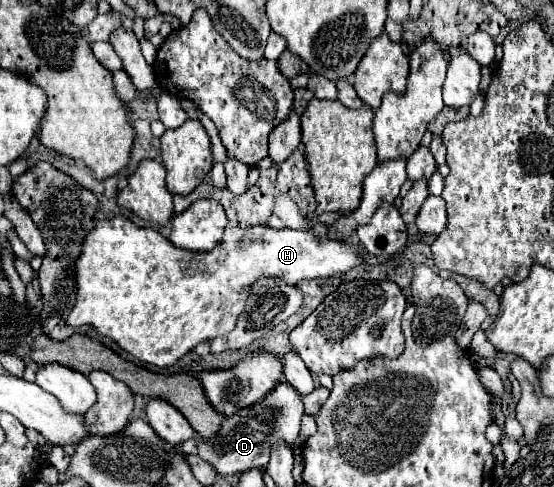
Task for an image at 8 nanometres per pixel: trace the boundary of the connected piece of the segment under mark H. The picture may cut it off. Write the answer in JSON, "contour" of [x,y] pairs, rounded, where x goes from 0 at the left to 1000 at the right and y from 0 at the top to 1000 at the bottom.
{"contour":[[[209,444],[202,452],[177,452],[148,501],[148,522],[137,538],[141,612],[123,649],[123,665],[159,665],[173,674],[177,686],[202,694],[220,719],[256,743],[278,752],[310,752],[354,706],[404,690],[426,669],[451,608],[451,587],[466,571],[505,571],[516,583],[534,587],[542,575],[603,567],[628,559],[646,542],[653,542],[653,530],[635,501],[596,497],[596,489],[578,497],[563,472],[498,472],[487,464],[437,468],[430,460],[412,460],[401,497],[386,513],[343,517],[314,509],[289,476],[274,468],[253,468],[231,448]]]}

